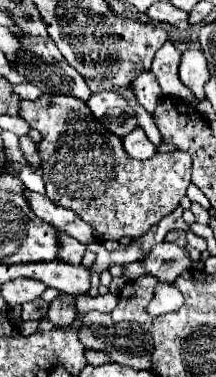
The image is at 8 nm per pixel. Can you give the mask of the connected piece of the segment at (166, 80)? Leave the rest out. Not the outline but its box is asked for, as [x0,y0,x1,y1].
[152,42,200,106]

